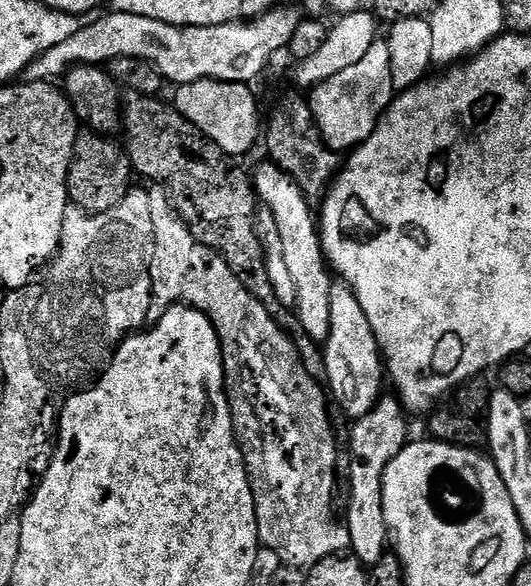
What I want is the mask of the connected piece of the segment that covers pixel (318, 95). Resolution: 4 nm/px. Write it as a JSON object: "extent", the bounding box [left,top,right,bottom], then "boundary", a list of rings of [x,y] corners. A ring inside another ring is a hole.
{"extent":[309,62,396,154],"boundary":[[[363,62],[348,66],[348,70],[340,70],[340,74],[317,85],[309,97],[310,108],[322,129],[322,139],[339,154],[357,148],[374,133],[380,117],[386,113],[396,95],[389,63],[370,63]]]}

